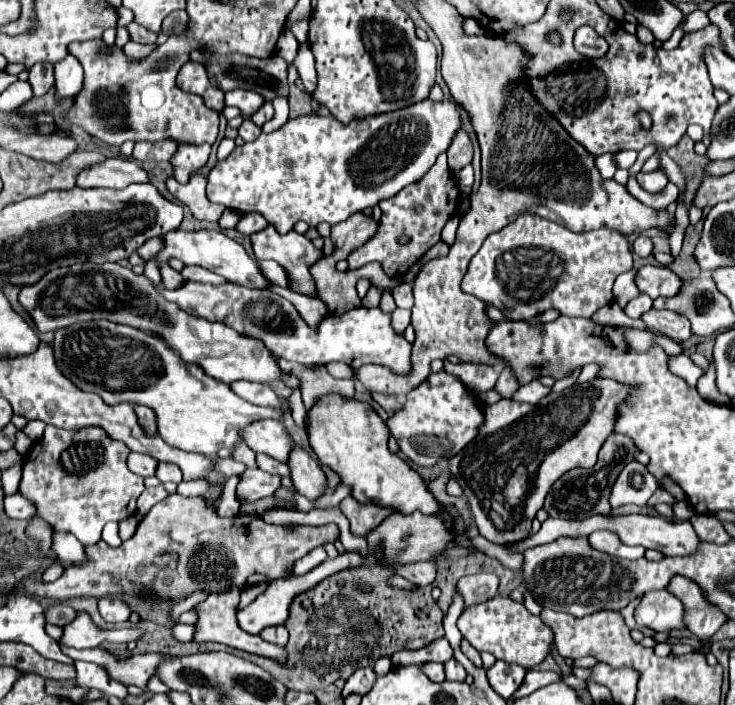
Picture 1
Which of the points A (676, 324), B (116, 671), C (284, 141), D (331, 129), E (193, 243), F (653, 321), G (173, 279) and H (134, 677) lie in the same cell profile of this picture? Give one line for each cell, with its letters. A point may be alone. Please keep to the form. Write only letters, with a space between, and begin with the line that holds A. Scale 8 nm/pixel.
A F
B H
C D
E
G

